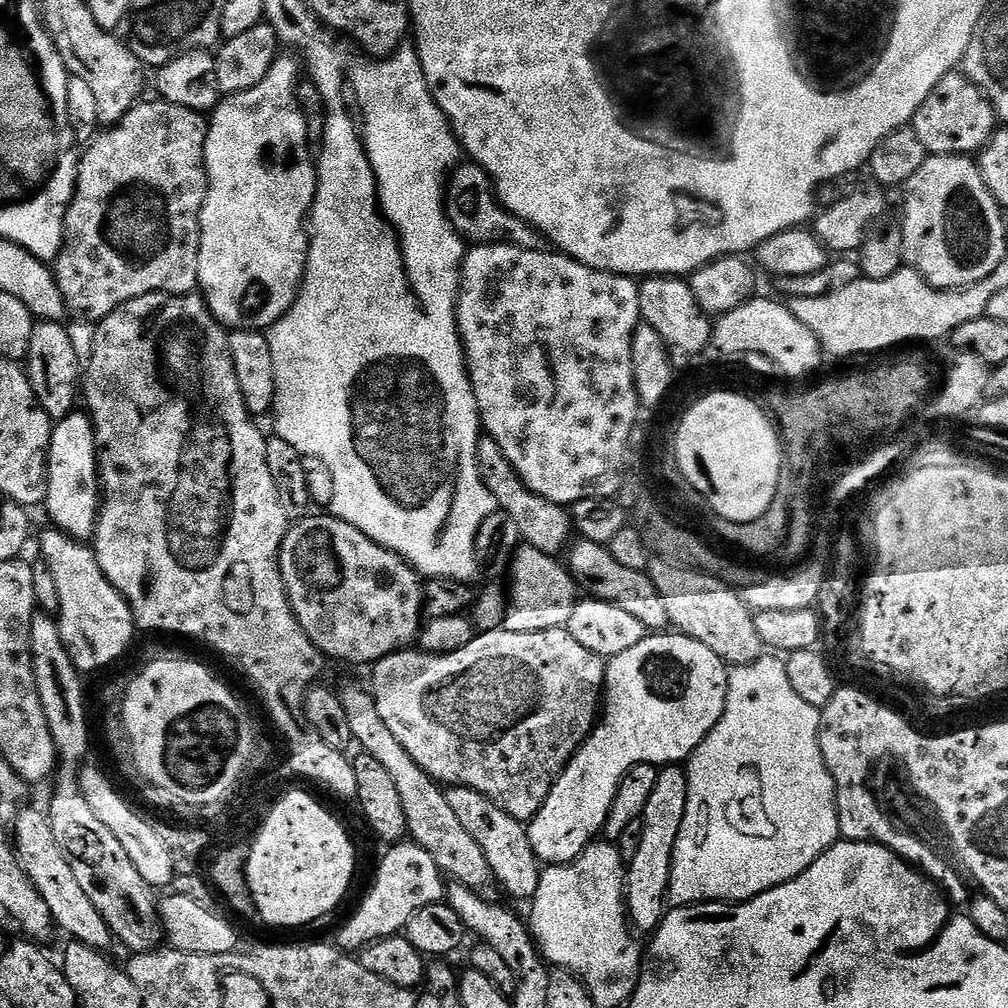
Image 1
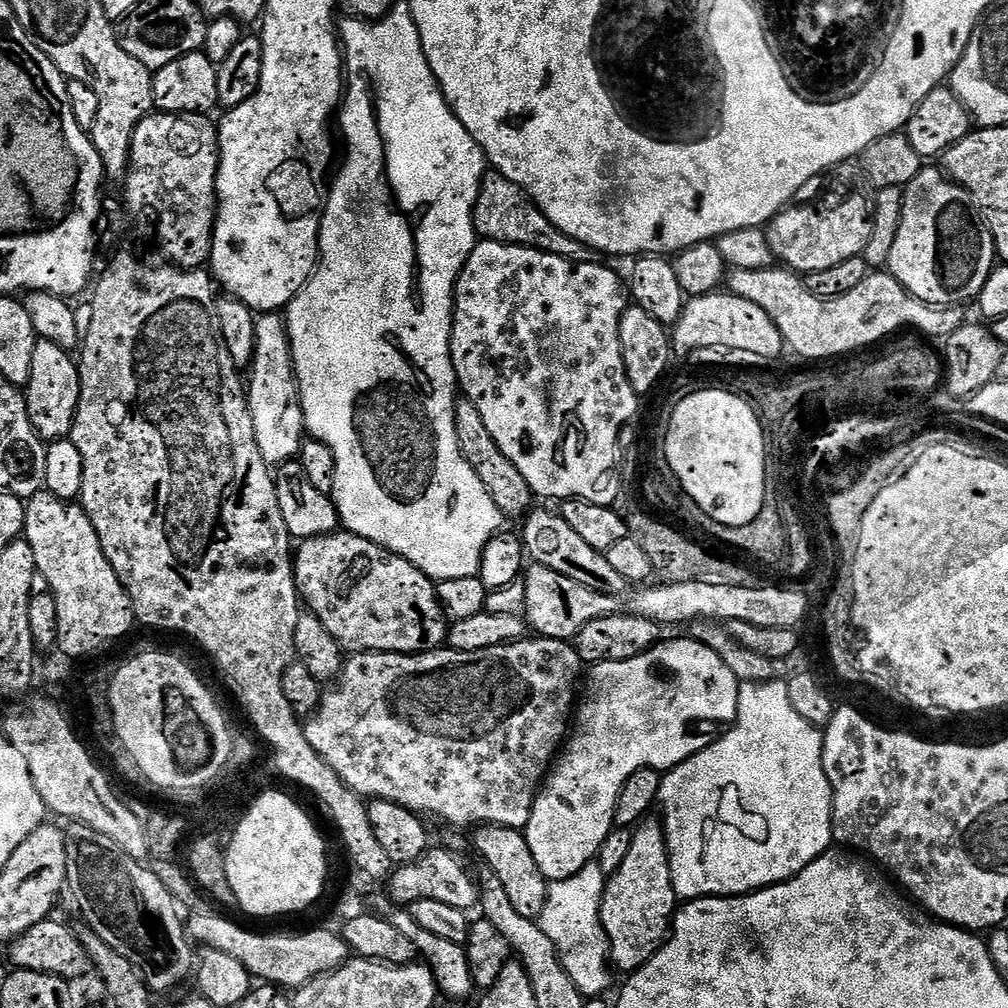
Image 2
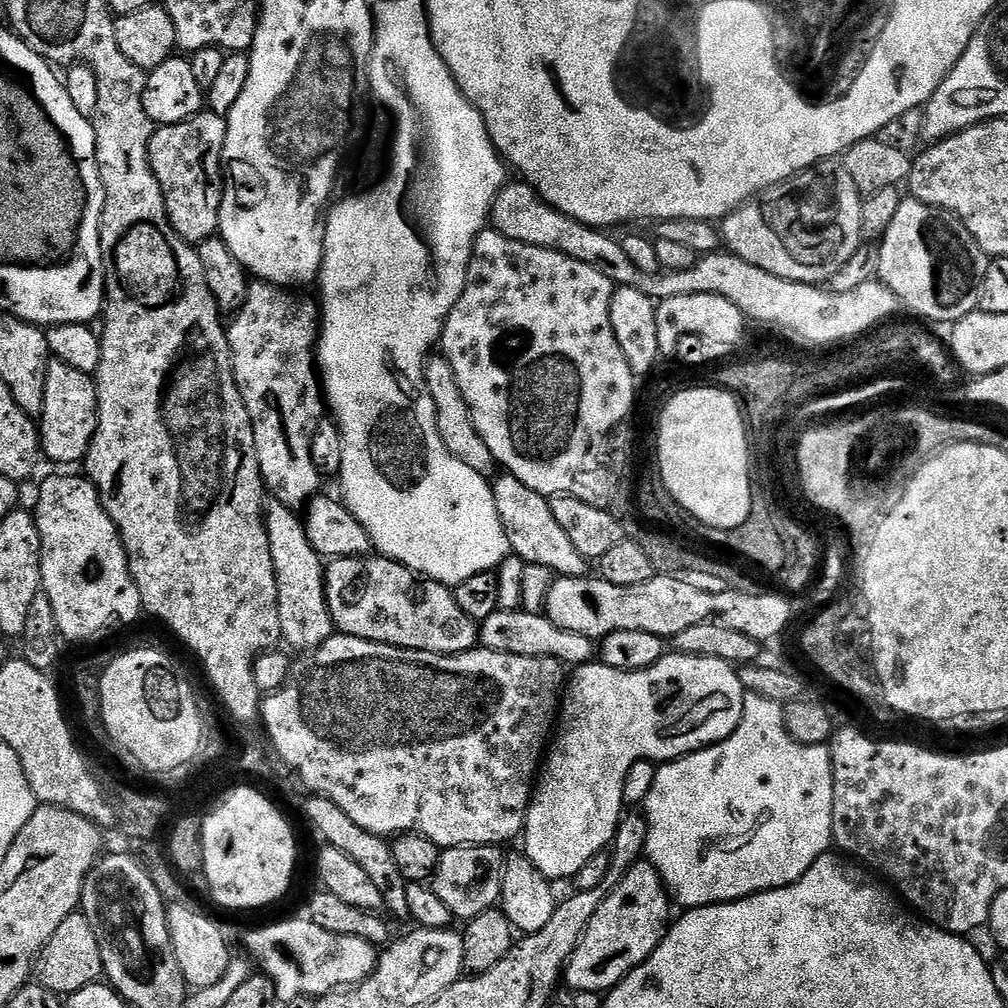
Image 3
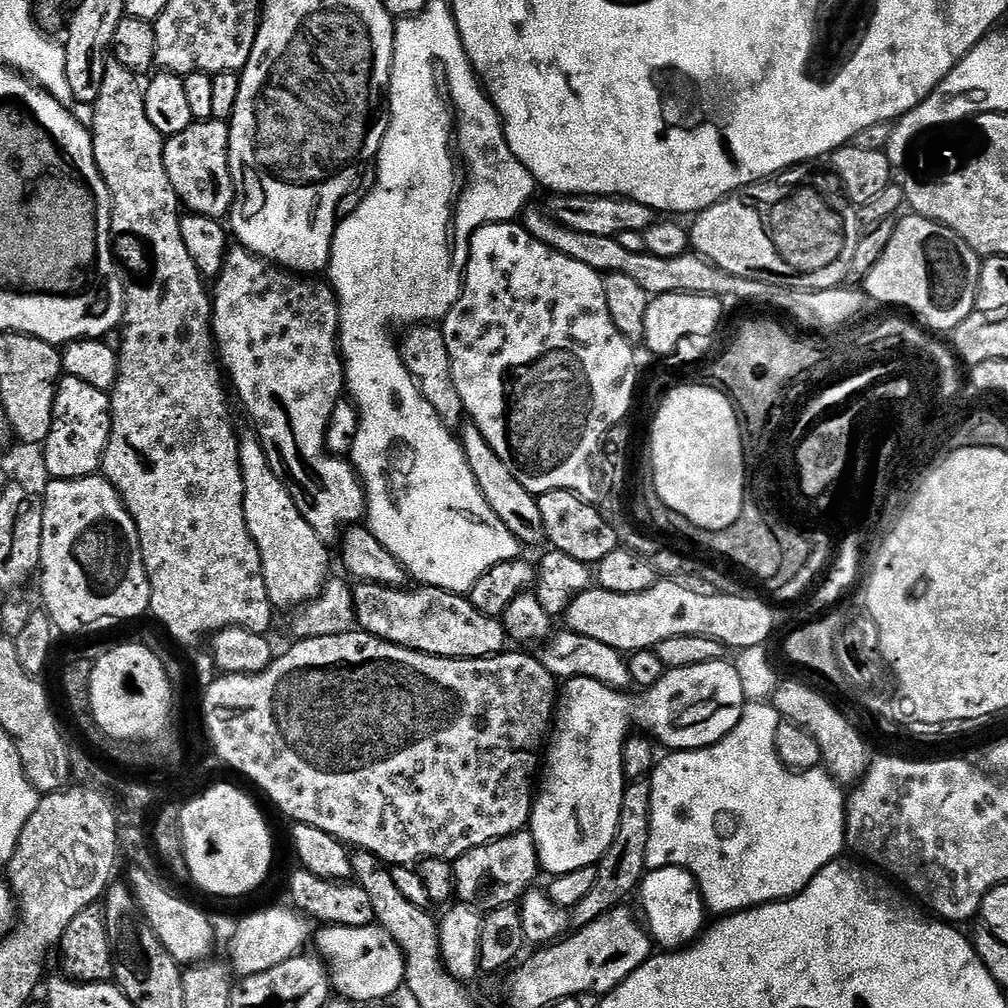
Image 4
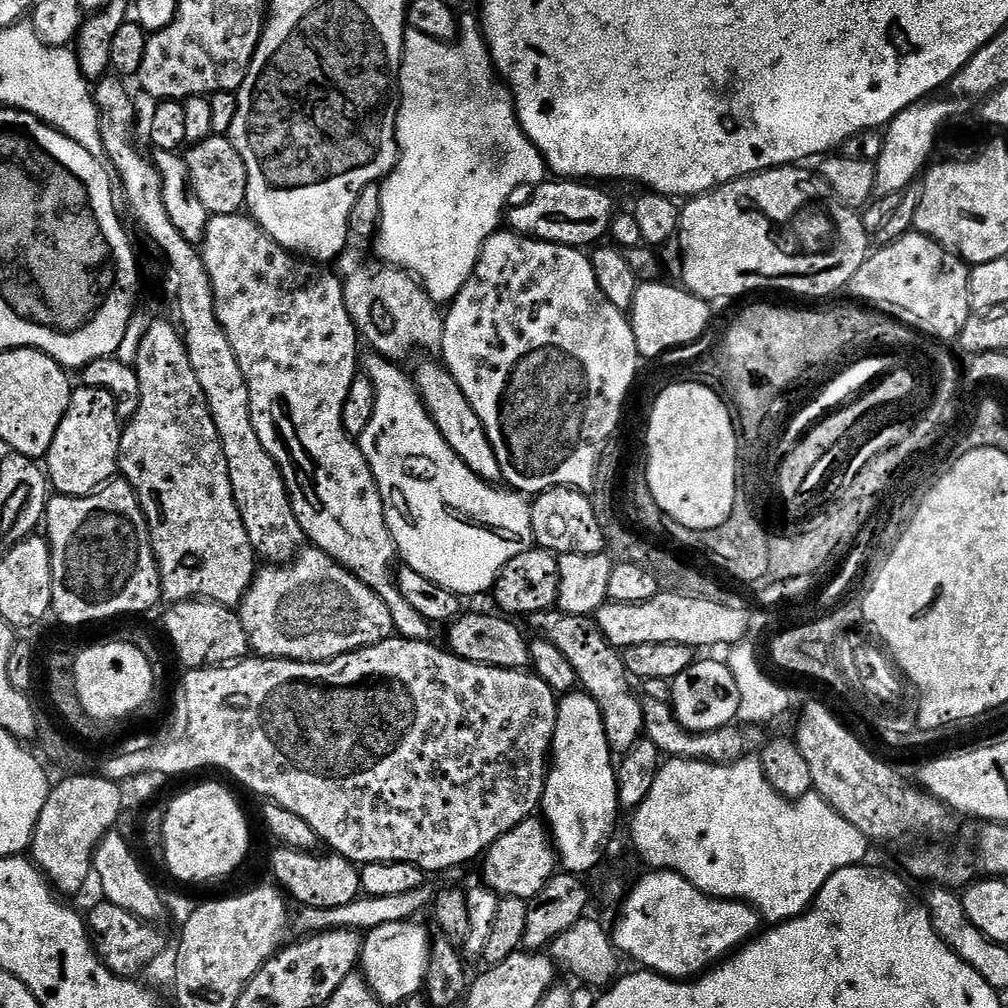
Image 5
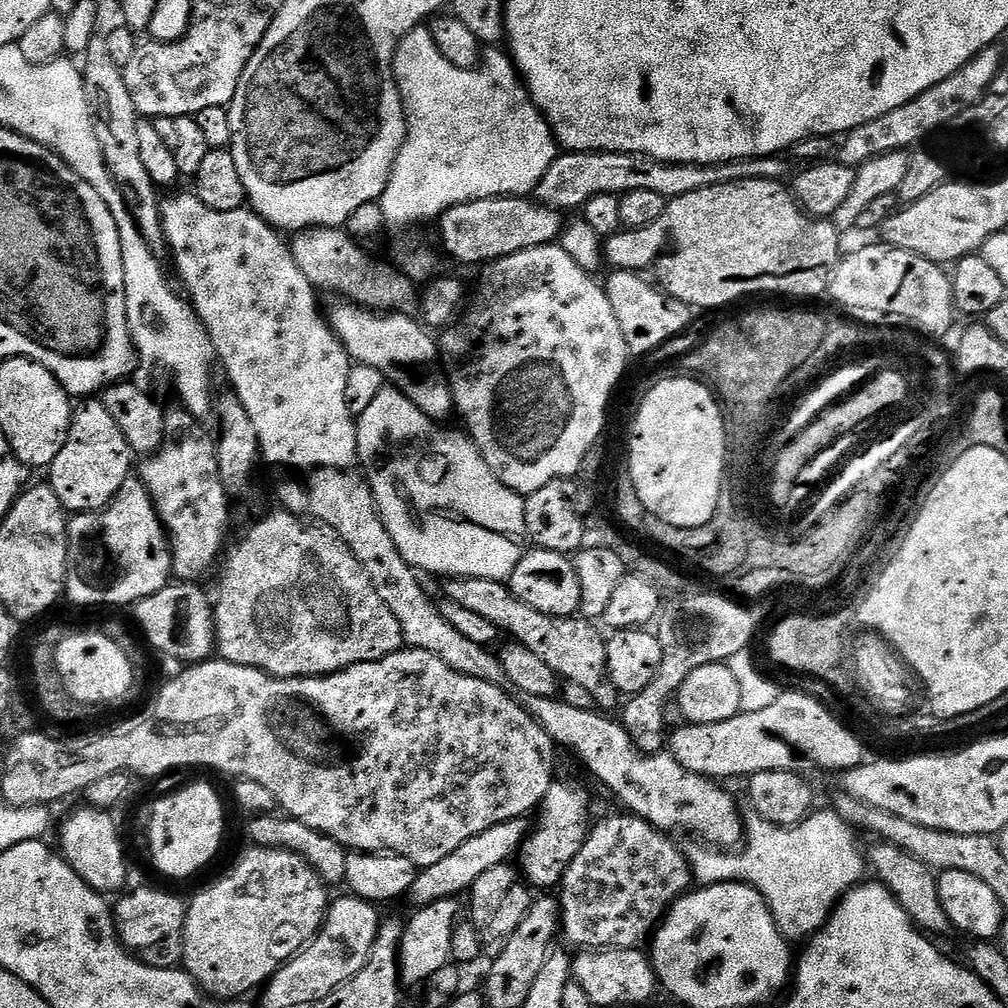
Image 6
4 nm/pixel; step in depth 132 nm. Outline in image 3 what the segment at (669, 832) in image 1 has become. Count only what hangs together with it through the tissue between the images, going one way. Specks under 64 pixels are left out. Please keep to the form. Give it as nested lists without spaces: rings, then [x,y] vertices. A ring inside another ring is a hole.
[[[641,858],[637,864],[628,868],[618,886],[614,886],[614,890],[602,902],[602,906],[598,906],[594,918],[590,918],[590,926],[586,926],[574,954],[564,967],[563,983],[568,983],[573,993],[594,991],[601,994],[621,984],[639,964],[646,962],[646,958],[650,958],[650,954],[654,954],[657,946],[664,941],[670,927],[670,917],[673,915],[672,908],[674,909],[674,904],[668,889],[664,887],[663,878],[647,858]]]

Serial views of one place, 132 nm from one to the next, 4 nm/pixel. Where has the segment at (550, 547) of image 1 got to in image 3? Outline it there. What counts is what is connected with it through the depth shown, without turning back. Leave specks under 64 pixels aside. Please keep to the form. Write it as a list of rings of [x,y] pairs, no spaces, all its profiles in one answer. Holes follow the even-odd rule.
[[[436,354],[425,364],[424,376],[428,382],[430,398],[434,398],[438,434],[442,438],[446,450],[450,450],[450,454],[454,454],[454,458],[458,458],[458,462],[466,462],[466,466],[470,466],[470,470],[475,470],[485,478],[495,477],[498,472],[496,459],[494,454],[490,454],[490,446],[486,446],[486,442],[482,442],[482,434],[478,434],[478,430],[474,426],[470,406],[464,400],[462,386],[458,386],[454,366],[450,366],[450,362],[444,355]]]

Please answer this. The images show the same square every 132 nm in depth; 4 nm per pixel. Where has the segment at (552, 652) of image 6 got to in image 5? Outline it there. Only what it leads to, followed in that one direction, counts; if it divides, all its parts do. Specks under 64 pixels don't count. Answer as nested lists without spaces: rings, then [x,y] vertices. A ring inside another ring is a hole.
[[[559,610],[539,612],[530,618],[533,633],[549,640],[562,652],[574,668],[579,687],[587,692],[602,714],[602,726],[606,730],[606,742],[613,757],[625,756],[634,750],[636,743],[645,739],[642,699],[632,693],[633,681],[624,668],[621,653],[604,637],[595,619],[590,616],[566,614]]]

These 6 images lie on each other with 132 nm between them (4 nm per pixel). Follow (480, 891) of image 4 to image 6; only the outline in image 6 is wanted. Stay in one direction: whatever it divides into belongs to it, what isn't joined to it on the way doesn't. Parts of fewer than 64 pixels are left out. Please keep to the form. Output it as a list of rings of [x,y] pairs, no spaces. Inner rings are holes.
[[[553,782],[550,790],[546,790],[546,798],[541,802],[536,818],[536,824],[534,820],[528,837],[520,847],[518,868],[533,889],[552,890],[563,880],[570,862],[574,862],[588,837],[588,796],[572,784]]]

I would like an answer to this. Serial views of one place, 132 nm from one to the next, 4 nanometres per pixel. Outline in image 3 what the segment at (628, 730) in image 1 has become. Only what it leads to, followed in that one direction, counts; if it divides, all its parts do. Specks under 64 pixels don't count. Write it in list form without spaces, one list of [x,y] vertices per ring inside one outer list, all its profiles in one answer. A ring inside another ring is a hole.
[[[665,654],[661,660],[654,662],[654,666],[627,672],[611,668],[599,662],[579,665],[571,673],[566,687],[562,693],[562,707],[558,713],[558,727],[554,732],[554,739],[550,744],[550,751],[546,756],[546,763],[542,768],[542,778],[537,779],[532,793],[532,802],[528,805],[528,817],[524,823],[522,841],[524,840],[523,851],[528,860],[534,862],[536,869],[548,877],[553,882],[559,882],[567,878],[574,878],[594,854],[605,851],[611,845],[612,839],[616,836],[616,828],[622,819],[625,811],[624,803],[624,783],[626,774],[640,760],[650,760],[653,762],[667,762],[679,760],[682,756],[688,756],[691,752],[699,752],[702,748],[709,748],[711,744],[719,744],[720,741],[731,736],[732,731],[740,724],[740,719],[744,713],[744,697],[746,695],[739,671],[733,665],[722,662],[718,658],[706,658],[705,656],[682,656],[679,654]]]

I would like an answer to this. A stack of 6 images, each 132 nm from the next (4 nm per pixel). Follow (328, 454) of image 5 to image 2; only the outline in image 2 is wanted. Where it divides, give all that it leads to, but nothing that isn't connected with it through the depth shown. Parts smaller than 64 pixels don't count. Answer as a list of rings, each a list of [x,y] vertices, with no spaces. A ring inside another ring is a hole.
[[[257,315],[256,345],[250,371],[246,376],[246,395],[258,438],[258,450],[262,450],[264,461],[270,466],[279,466],[287,460],[297,459],[300,446],[306,439],[306,429],[304,411],[300,405],[300,386],[296,383],[296,368],[292,365],[288,325],[283,315]]]

